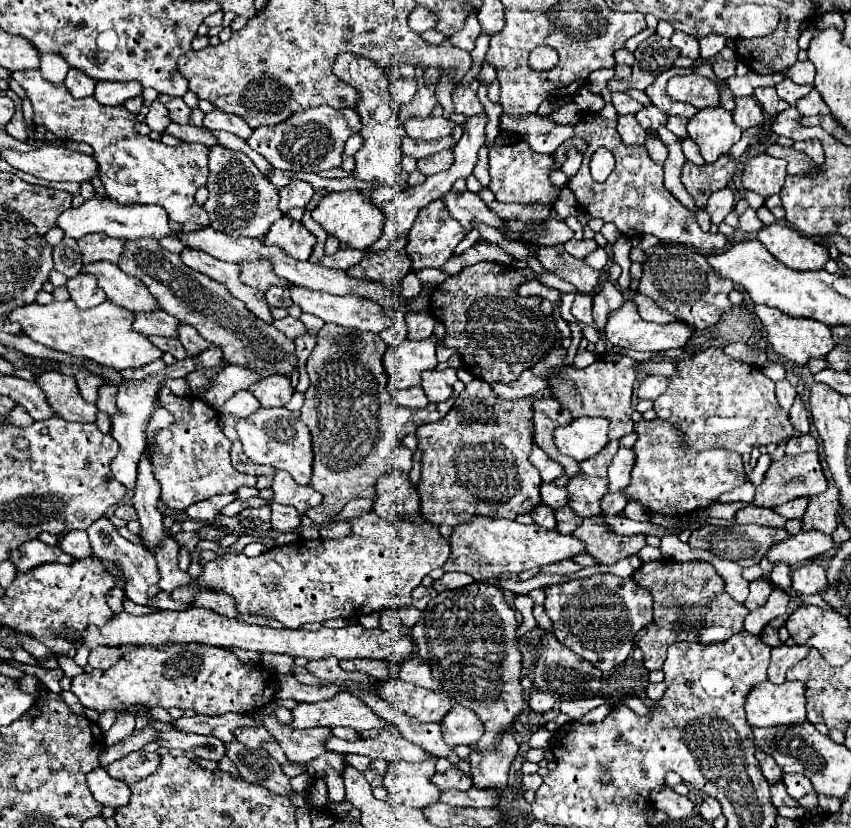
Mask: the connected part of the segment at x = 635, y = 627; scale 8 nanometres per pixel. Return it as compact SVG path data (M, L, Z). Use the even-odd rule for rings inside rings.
M594 574L588 578L574 578L562 584L546 586L544 592L544 608L554 622L556 640L580 658L592 662L602 672L622 664L632 652L632 636L652 622L652 594L638 586L632 578ZM610 592L620 596L624 608L610 608Z

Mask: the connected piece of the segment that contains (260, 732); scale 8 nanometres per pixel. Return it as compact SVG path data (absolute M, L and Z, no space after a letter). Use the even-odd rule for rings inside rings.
M246 726L236 728L234 730L234 738L240 744L248 746L248 748L258 748L262 744L262 740L274 740L262 726L258 726L258 728L252 728L252 726L248 726L248 728Z

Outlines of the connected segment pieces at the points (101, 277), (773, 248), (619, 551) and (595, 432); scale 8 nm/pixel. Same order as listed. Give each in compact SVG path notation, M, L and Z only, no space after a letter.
M94 262L82 268L84 272L90 272L96 276L98 286L106 292L108 300L114 304L130 310L130 312L154 312L162 310L156 302L156 298L148 292L148 288L134 280L132 276L126 276L116 264L110 262Z
M770 224L758 232L758 240L774 258L792 270L820 270L828 260L828 250L814 238L794 232L786 224Z
M600 516L584 518L582 528L574 532L582 542L586 542L586 552L592 554L600 564L612 566L618 560L638 554L646 546L646 536L616 536L604 524L600 524Z
M602 416L578 418L570 426L562 426L554 432L556 448L582 462L598 454L608 444L608 420Z

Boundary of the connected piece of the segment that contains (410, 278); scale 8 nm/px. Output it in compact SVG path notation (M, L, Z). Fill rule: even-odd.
M408 272L398 284L398 294L402 298L414 298L420 290L422 290L422 282L414 276L414 272Z

